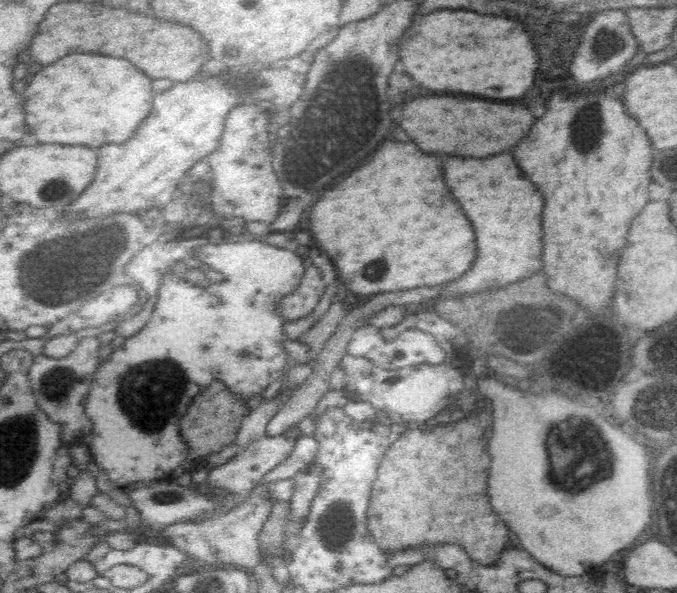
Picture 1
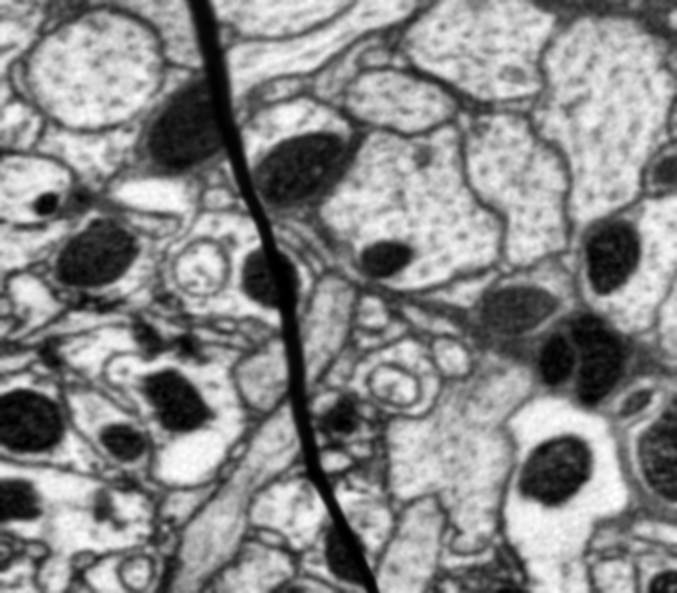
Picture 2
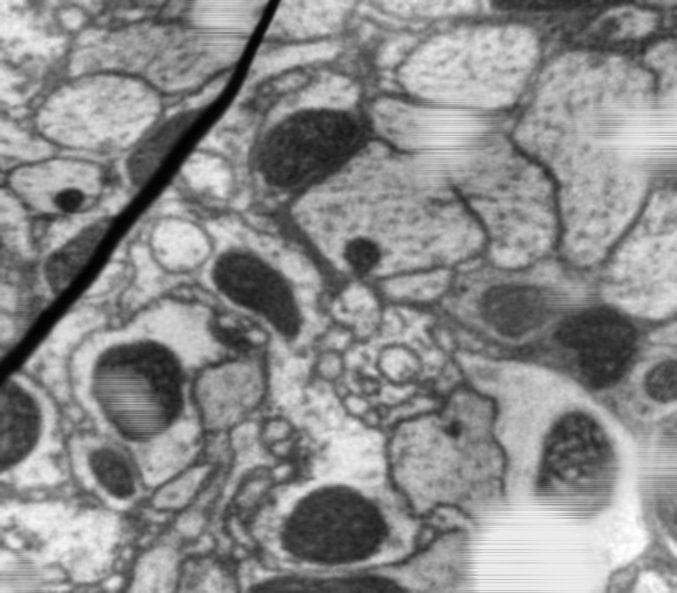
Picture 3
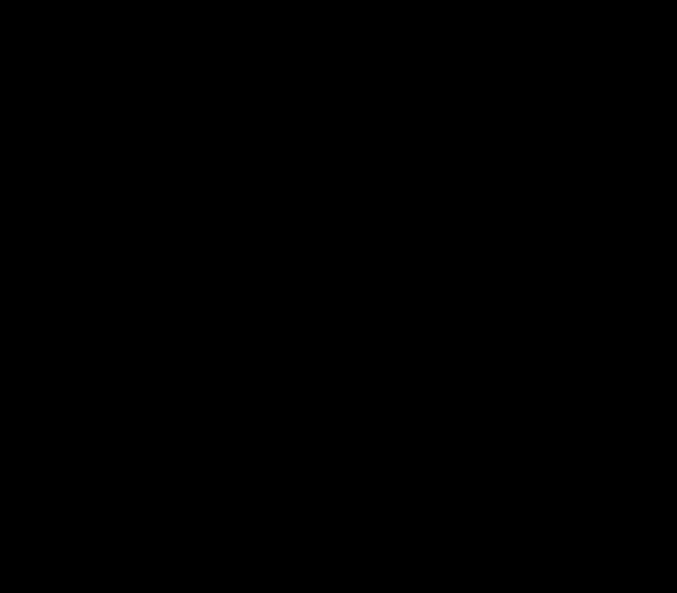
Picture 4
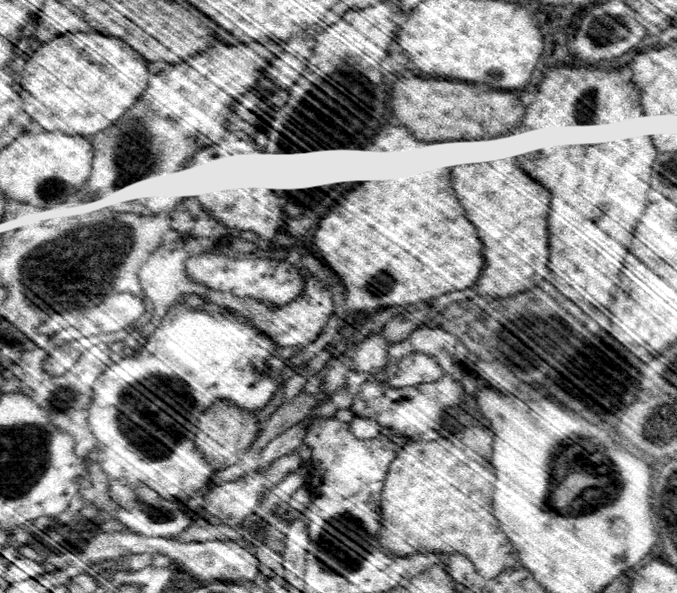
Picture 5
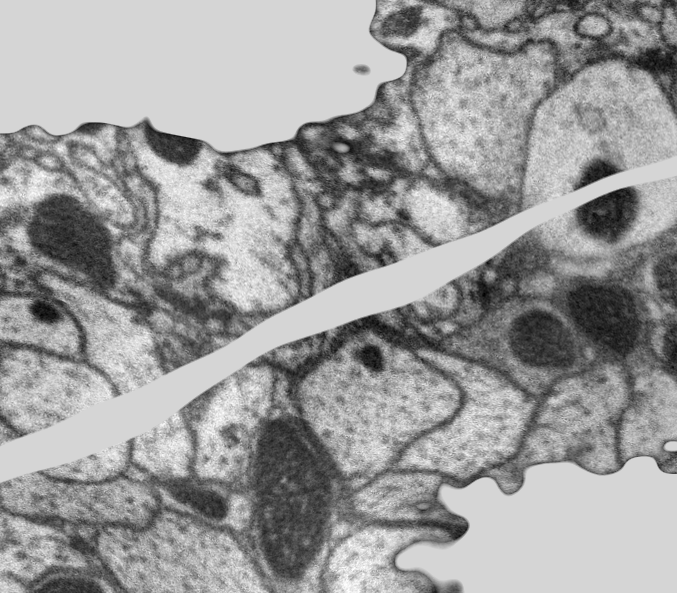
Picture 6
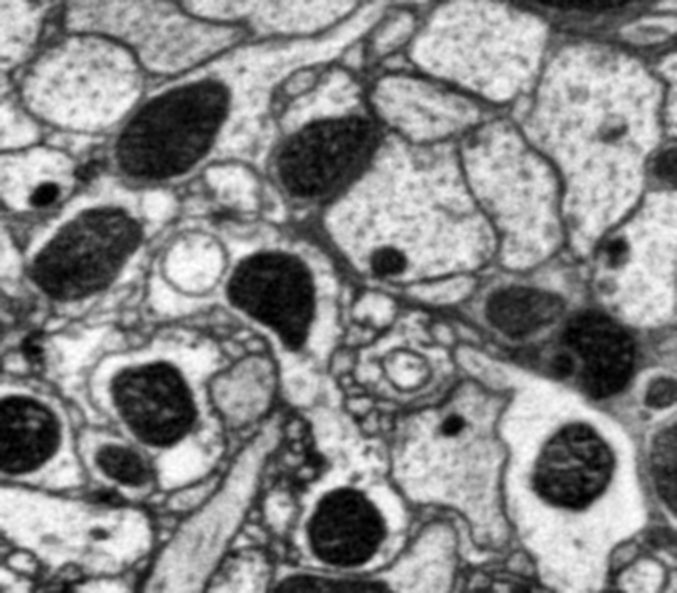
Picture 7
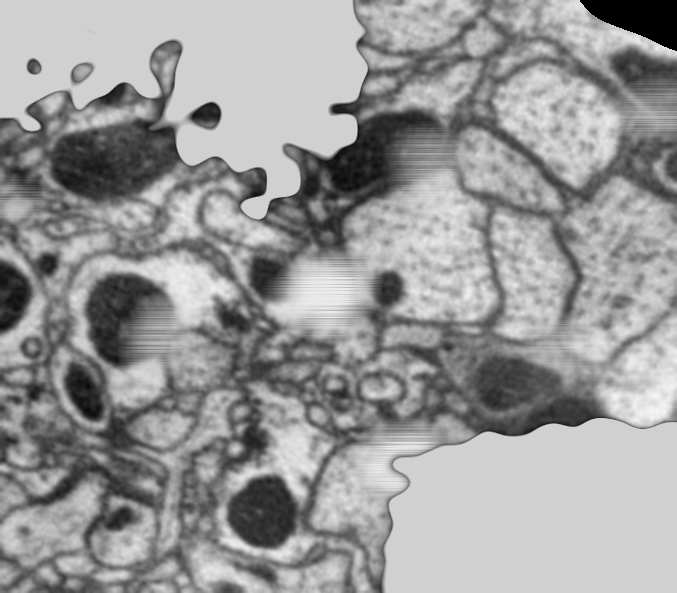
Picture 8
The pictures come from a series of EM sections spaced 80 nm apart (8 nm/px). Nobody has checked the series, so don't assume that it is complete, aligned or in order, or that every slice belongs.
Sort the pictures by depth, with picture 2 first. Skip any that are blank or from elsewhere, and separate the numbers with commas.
2, 7, 3, 8, 5, 1, 6

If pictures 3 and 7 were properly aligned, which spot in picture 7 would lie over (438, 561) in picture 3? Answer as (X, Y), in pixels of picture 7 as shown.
(423, 563)

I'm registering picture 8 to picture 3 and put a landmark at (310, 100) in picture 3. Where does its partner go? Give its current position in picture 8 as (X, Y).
(397, 109)

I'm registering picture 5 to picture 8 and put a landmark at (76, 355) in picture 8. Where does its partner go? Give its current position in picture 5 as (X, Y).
(122, 471)

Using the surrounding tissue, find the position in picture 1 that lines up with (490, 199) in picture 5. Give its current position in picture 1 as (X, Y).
(488, 191)

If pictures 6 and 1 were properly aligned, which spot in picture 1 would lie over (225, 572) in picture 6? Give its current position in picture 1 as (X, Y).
(285, 28)

